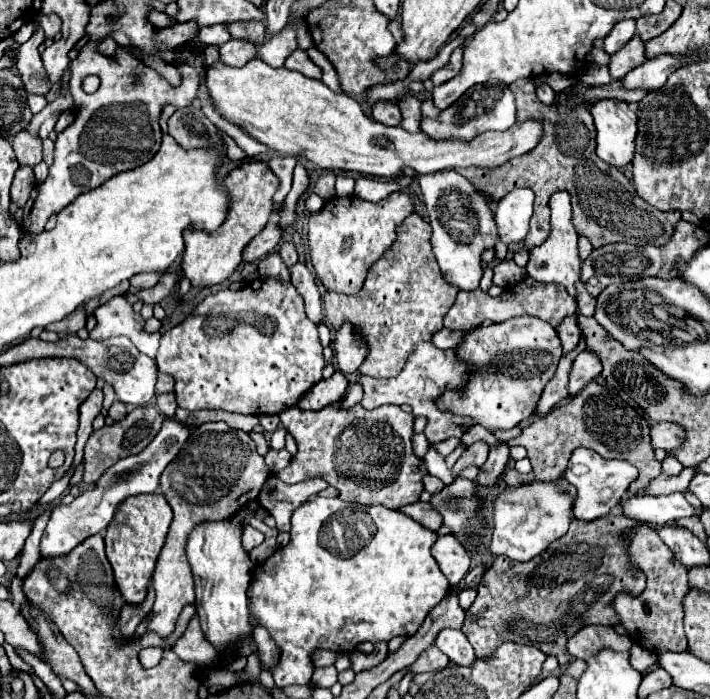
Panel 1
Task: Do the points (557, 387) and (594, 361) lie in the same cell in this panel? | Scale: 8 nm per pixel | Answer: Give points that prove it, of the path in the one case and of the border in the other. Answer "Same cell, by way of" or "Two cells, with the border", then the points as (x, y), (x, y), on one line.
Two cells, with the border (570, 396), (568, 382), (570, 372), (572, 371), (573, 363), (575, 362), (576, 356), (579, 353), (581, 353), (581, 351), (584, 351), (587, 348)

